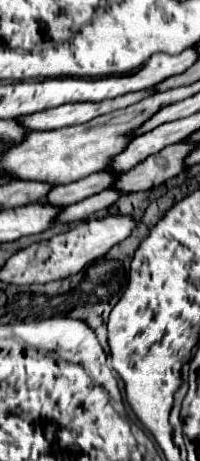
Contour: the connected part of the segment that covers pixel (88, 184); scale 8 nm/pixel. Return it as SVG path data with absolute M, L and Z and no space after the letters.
M95 172L87 178L81 178L73 184L65 184L65 186L55 186L49 190L49 196L45 196L41 202L47 202L47 204L63 204L69 206L69 204L75 204L75 202L81 202L85 200L87 196L93 196L105 188L109 188L113 184L117 176L111 174L111 172Z

